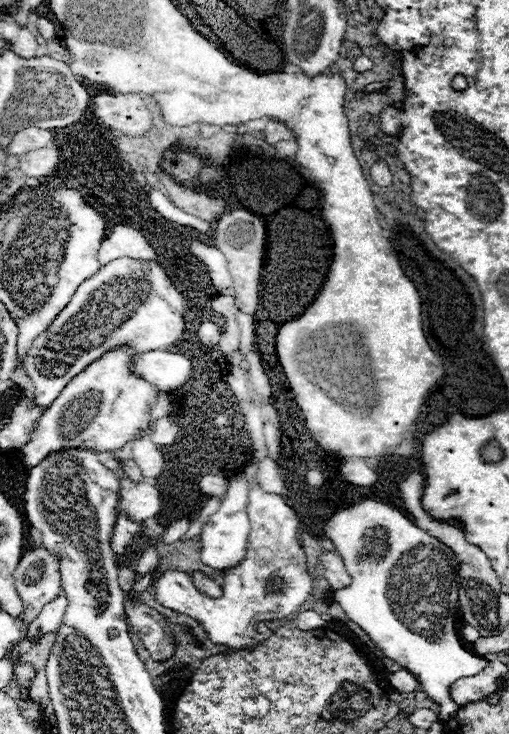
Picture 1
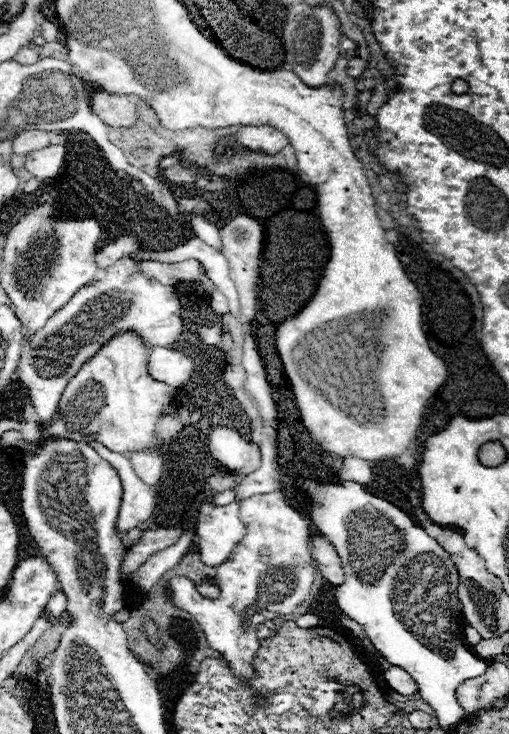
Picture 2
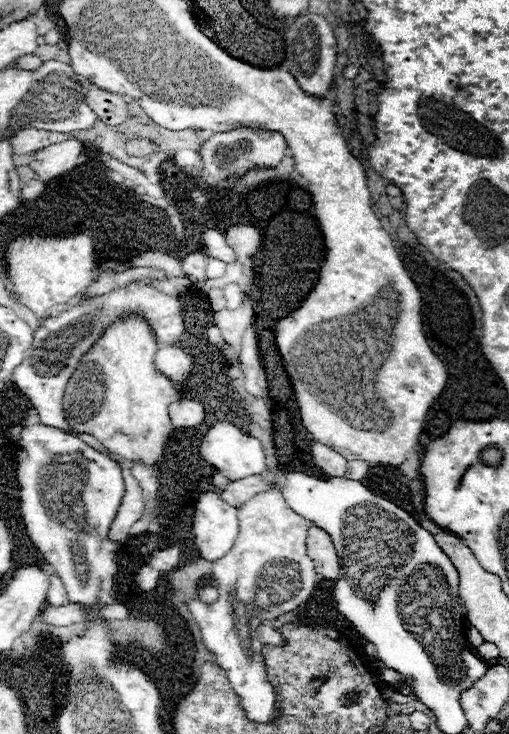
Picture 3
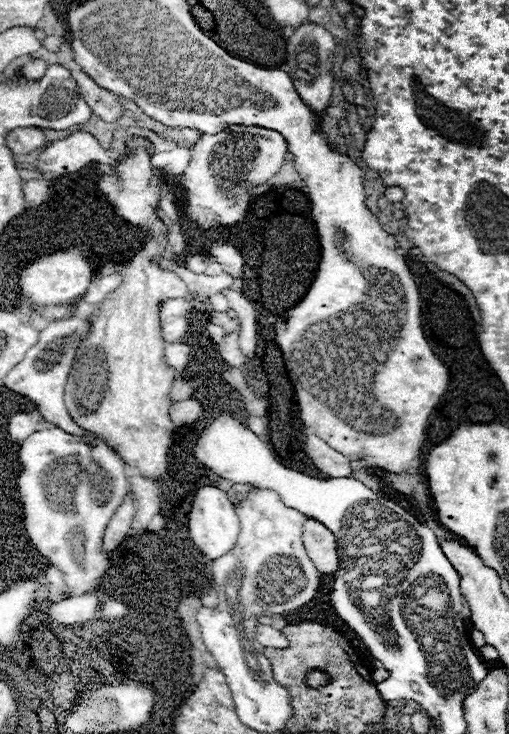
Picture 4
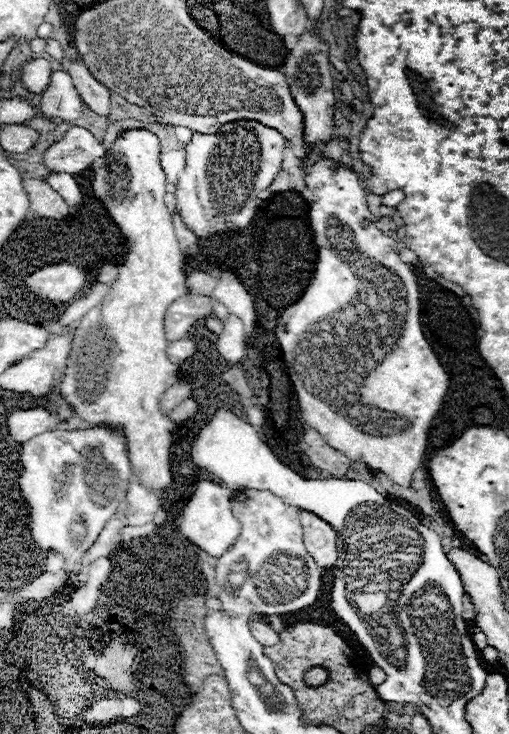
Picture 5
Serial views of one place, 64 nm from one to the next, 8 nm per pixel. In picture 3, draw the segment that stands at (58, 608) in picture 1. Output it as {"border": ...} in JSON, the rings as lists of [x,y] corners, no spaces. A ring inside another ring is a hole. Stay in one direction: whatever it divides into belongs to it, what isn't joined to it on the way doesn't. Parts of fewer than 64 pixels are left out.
{"border":[[[52,576],[52,596],[48,600],[48,604],[52,606],[62,606],[68,602],[68,596],[66,596],[66,590],[62,586],[62,582],[58,580],[58,576]]]}

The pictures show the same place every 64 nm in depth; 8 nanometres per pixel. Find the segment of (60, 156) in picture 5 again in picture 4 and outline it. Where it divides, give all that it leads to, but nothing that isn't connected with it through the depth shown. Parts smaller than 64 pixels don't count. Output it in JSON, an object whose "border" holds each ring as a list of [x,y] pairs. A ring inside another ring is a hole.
{"border":[[[74,130],[68,138],[52,142],[44,148],[36,160],[36,166],[46,180],[52,180],[64,174],[74,174],[90,162],[114,164],[110,152],[104,150],[90,132]]]}

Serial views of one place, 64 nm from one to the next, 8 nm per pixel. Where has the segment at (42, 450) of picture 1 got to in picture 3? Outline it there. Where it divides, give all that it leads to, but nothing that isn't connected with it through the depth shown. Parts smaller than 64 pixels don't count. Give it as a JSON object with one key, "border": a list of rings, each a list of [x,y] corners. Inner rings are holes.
{"border":[[[144,316],[118,318],[82,356],[64,392],[66,418],[76,432],[92,434],[112,454],[130,462],[142,460],[148,466],[162,462],[166,440],[172,434],[168,406],[178,400],[174,384],[156,370],[156,352],[158,342]]]}

